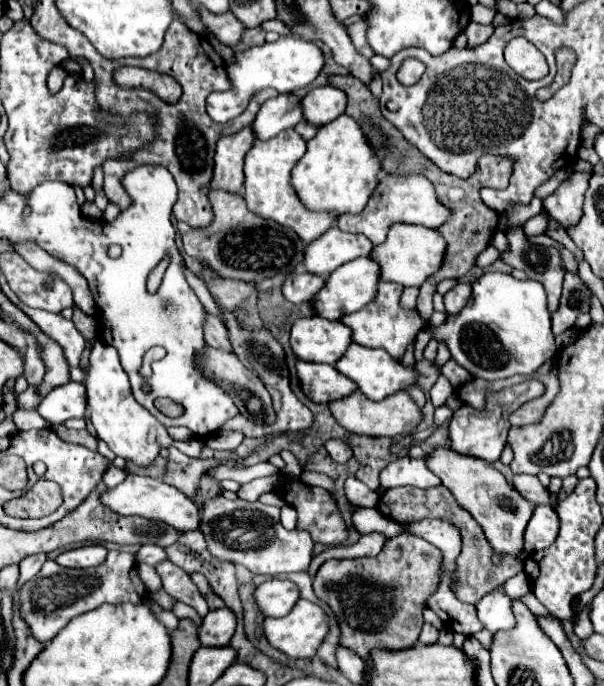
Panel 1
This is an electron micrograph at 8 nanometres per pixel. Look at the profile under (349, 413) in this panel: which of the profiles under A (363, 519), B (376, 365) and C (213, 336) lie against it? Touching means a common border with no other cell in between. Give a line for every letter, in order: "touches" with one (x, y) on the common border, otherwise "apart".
A: apart
B: touches (381, 399)
C: apart

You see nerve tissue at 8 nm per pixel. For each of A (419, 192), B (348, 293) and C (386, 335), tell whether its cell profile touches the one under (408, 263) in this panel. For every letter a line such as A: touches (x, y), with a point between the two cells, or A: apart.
A: touches (405, 223)
B: touches (378, 265)
C: touches (393, 282)

